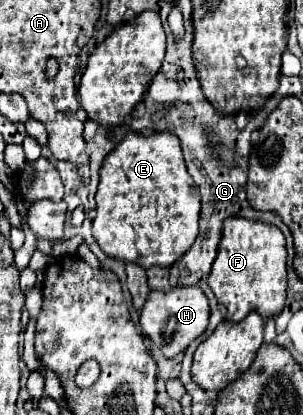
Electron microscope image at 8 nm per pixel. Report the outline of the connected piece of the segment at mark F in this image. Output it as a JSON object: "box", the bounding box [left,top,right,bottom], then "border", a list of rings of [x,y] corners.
{"box":[209,216,287,322],"border":[[[237,216],[225,218],[209,286],[227,308],[227,320],[231,322],[243,320],[249,310],[257,310],[263,318],[279,314],[287,292],[287,248],[283,232],[269,222],[251,222]]]}

